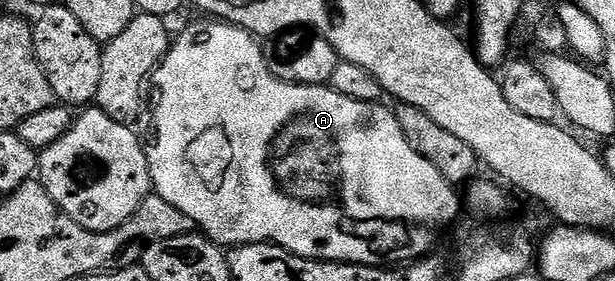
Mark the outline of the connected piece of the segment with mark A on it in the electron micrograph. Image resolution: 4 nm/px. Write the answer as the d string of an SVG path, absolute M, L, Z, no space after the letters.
M200 17L197 23L190 24L180 36L178 34L175 36L172 46L164 54L164 59L161 61L160 66L152 72L150 80L151 86L153 88L156 86L156 104L152 107L152 140L147 140L146 150L148 152L148 168L150 168L150 177L152 178L155 194L161 195L166 201L170 201L170 205L174 205L174 209L182 209L182 213L186 213L186 217L190 217L190 221L194 221L197 228L206 233L213 243L223 245L228 249L240 247L243 243L267 243L271 241L277 247L286 249L295 255L301 255L304 259L322 259L325 263L363 263L365 265L384 265L389 261L396 265L404 265L409 261L415 261L427 256L437 246L437 244L435 245L436 234L447 223L453 222L452 224L455 224L457 222L457 220L455 221L456 214L460 211L460 199L456 196L457 188L448 183L446 177L442 177L442 173L438 173L438 169L434 169L434 165L430 165L430 161L426 161L426 157L422 157L418 153L414 153L414 149L410 149L410 141L406 141L402 129L398 129L398 121L391 110L387 111L384 105L380 103L354 101L350 97L338 93L331 85L302 85L301 83L282 81L278 77L274 77L274 73L268 68L266 55L260 52L260 47L256 43L259 43L257 36L251 35L248 31L243 31L235 23L226 23L215 17Z

